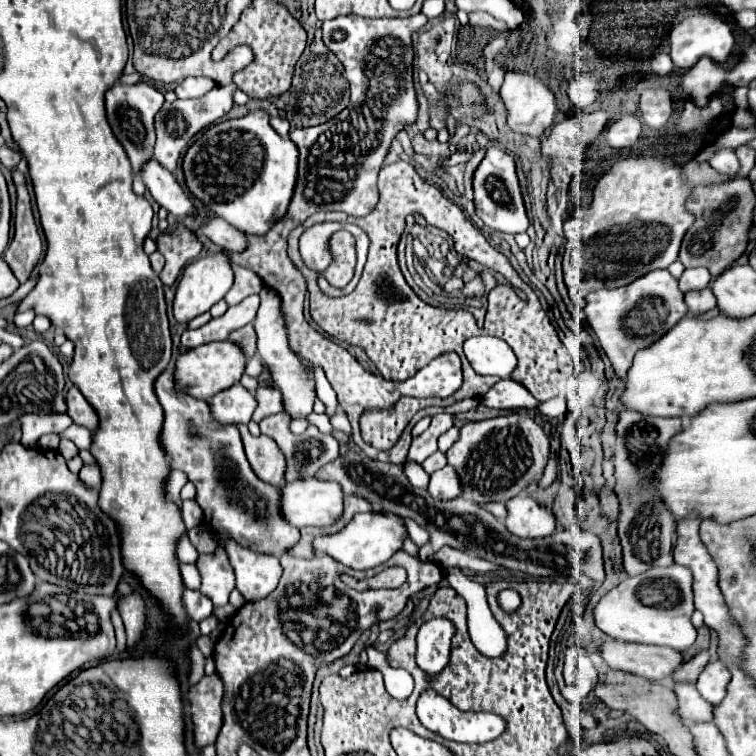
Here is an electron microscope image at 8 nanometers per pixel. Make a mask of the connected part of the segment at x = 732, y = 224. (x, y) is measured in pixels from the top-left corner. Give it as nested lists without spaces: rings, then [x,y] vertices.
[[[729,179],[717,185],[697,185],[687,197],[687,211],[695,215],[695,223],[685,233],[679,249],[679,261],[685,267],[707,267],[713,277],[721,275],[747,249],[747,235],[755,193],[747,179]]]

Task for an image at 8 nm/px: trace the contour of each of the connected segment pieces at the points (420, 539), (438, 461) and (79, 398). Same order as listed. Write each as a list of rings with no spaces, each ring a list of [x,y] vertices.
[[[407,521],[407,529],[409,529],[409,535],[411,535],[411,541],[417,547],[423,547],[425,543],[429,543],[429,533],[425,529],[421,529],[415,521]]]
[[[435,451],[433,455],[429,455],[423,463],[423,469],[427,471],[427,473],[431,473],[431,471],[437,471],[437,469],[441,469],[441,467],[445,467],[447,465],[447,459],[445,459],[445,453],[441,453],[441,451]]]
[[[71,387],[67,393],[67,405],[69,405],[69,417],[73,419],[75,425],[83,425],[87,427],[91,433],[99,427],[99,417],[95,413],[95,409],[87,403],[87,399],[81,395],[81,391],[77,387]]]

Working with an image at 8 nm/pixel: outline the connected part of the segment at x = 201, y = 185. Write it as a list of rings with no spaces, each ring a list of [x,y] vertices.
[[[257,109],[247,113],[245,117],[221,121],[203,131],[201,139],[189,147],[183,159],[183,171],[189,191],[199,201],[203,201],[215,215],[223,217],[225,221],[229,221],[231,225],[245,233],[261,237],[287,213],[297,183],[297,161],[299,161],[297,145],[291,139],[283,139],[281,135],[277,135],[275,129],[269,125],[269,113],[265,109]]]

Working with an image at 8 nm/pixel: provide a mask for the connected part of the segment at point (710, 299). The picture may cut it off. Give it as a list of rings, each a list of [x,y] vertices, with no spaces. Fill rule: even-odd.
[[[711,287],[685,293],[685,303],[689,305],[689,309],[693,313],[703,313],[703,311],[709,311],[709,309],[713,309],[717,305],[715,295],[711,293]]]

